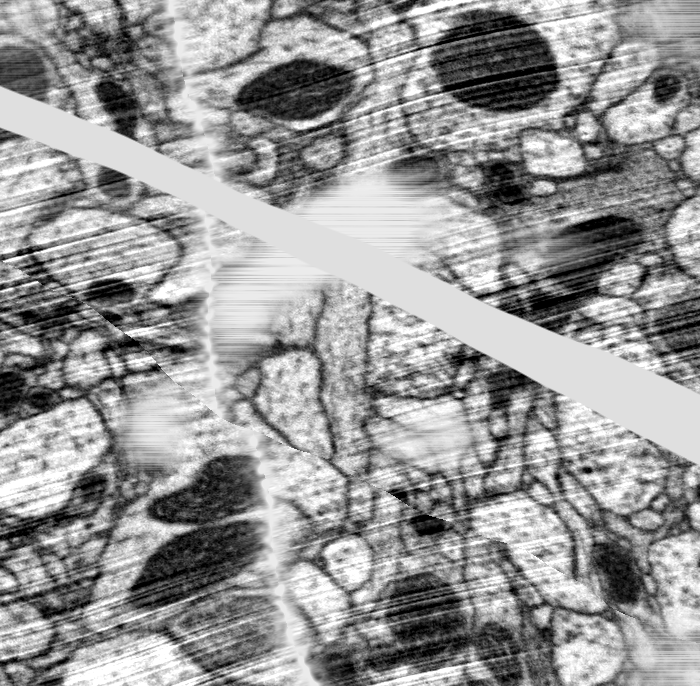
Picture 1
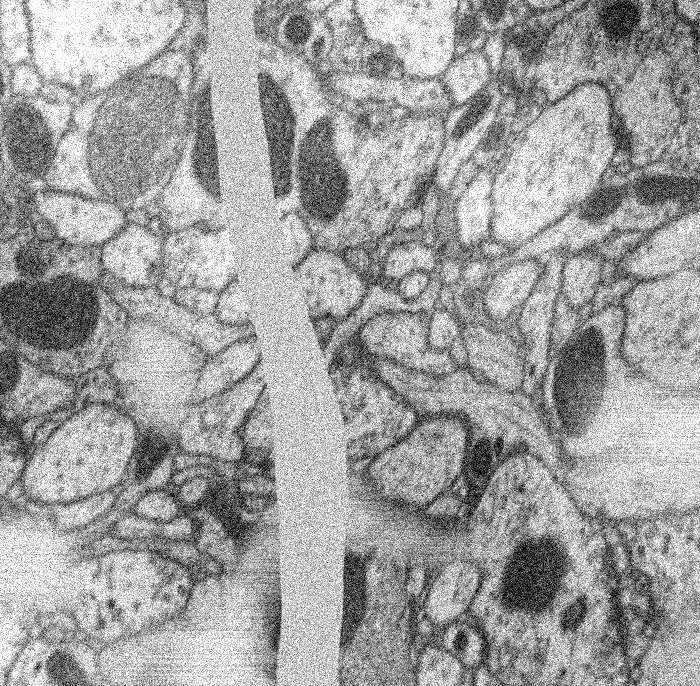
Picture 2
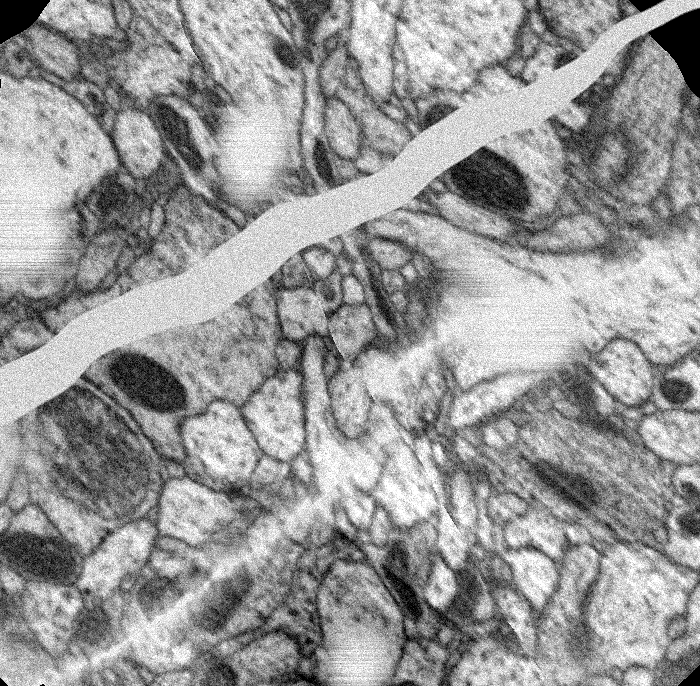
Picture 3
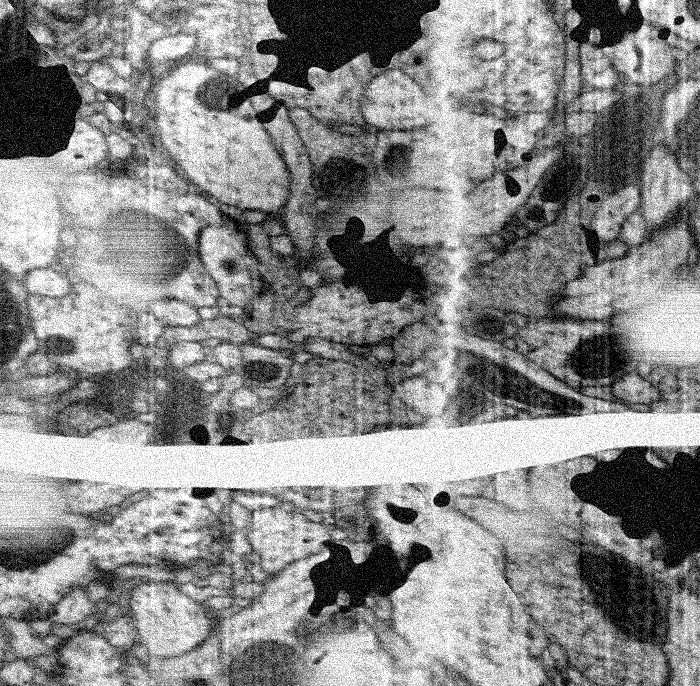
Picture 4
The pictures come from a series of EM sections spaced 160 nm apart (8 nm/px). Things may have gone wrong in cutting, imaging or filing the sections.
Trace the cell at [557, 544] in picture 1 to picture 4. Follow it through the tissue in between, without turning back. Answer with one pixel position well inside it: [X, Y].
[209, 123]

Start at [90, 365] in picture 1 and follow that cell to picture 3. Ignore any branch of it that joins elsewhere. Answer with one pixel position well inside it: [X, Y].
[139, 144]

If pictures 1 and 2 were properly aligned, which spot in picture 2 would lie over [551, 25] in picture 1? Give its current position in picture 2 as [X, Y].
[553, 643]

